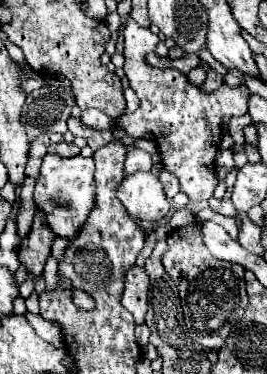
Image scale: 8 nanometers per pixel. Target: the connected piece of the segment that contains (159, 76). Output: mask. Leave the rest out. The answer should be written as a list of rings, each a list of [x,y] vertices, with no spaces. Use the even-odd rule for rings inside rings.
[[[125,55],[125,75],[131,81],[133,91],[137,93],[141,105],[131,115],[121,115],[119,119],[107,117],[103,111],[87,109],[81,113],[83,125],[95,131],[113,131],[123,129],[127,137],[139,141],[143,131],[153,133],[163,169],[171,171],[179,183],[181,191],[195,203],[207,201],[213,195],[217,185],[215,173],[215,153],[219,151],[219,135],[223,127],[223,119],[227,115],[243,115],[247,113],[247,97],[249,89],[245,85],[231,87],[223,83],[217,91],[205,93],[197,85],[193,85],[185,73],[177,69],[155,69],[145,63],[139,55]]]

